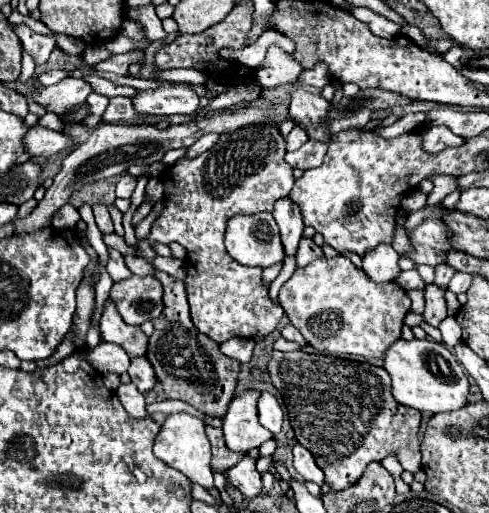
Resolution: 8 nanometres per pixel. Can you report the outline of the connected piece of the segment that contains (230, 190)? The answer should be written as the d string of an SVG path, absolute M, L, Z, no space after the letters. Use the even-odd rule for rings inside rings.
M248 124L232 134L220 134L218 144L214 144L202 156L194 160L180 160L174 166L170 166L170 182L168 182L168 168L166 174L160 176L166 184L166 196L164 196L166 208L162 216L154 222L148 234L148 242L150 244L180 242L182 246L186 246L188 250L186 292L188 292L190 316L196 328L206 336L214 338L218 344L234 336L244 336L244 338L252 338L254 334L268 336L278 328L280 320L286 316L282 306L268 296L270 286L262 282L262 268L242 266L240 262L232 260L232 256L226 252L224 246L226 224L232 216L254 214L262 210L272 212L274 202L290 194L296 178L292 174L292 168L286 164L284 154L286 154L286 138L280 134L280 128L276 124Z

